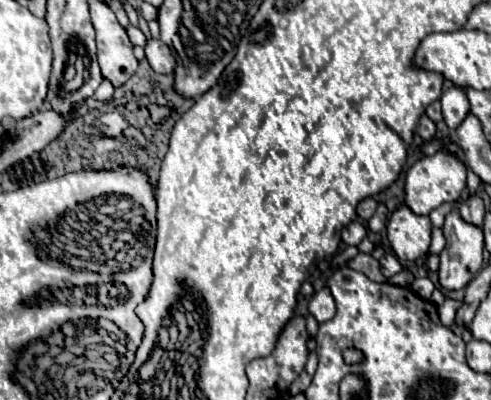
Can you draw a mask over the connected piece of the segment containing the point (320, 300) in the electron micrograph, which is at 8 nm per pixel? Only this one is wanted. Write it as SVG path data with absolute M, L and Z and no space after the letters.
M329 288L319 290L319 292L309 300L309 312L311 312L319 322L325 322L327 318L333 318L335 300L333 300Z

